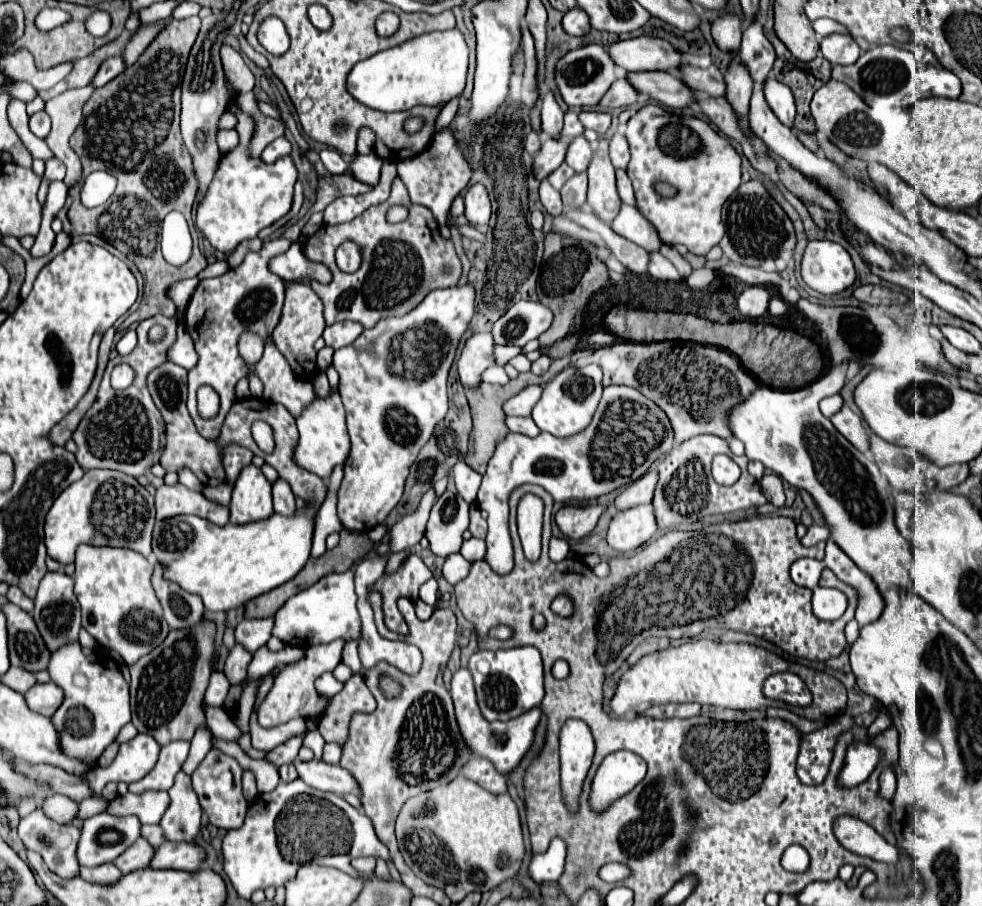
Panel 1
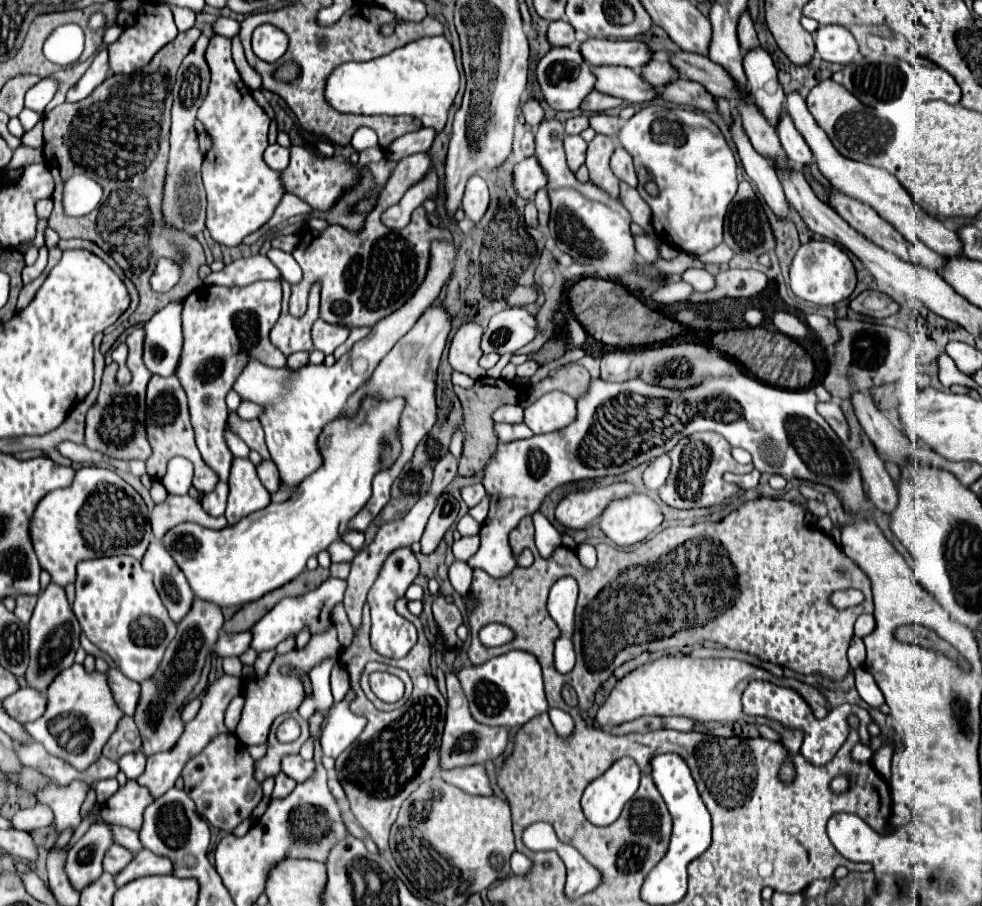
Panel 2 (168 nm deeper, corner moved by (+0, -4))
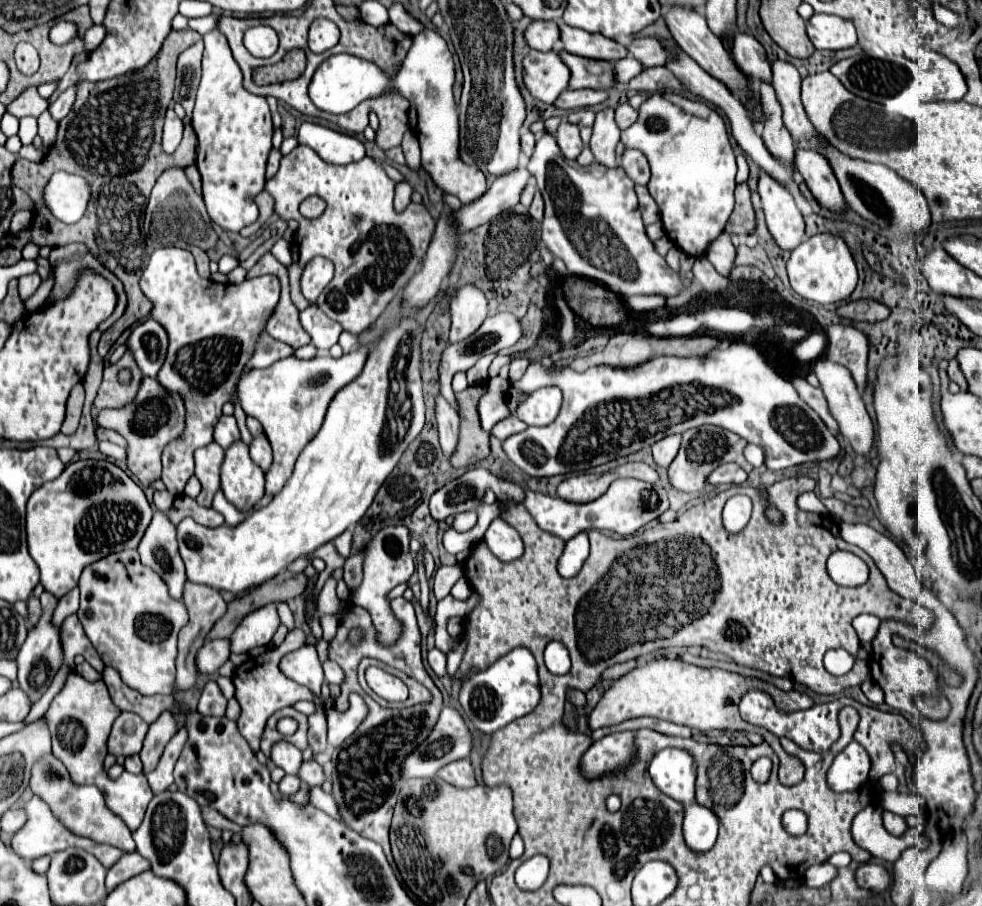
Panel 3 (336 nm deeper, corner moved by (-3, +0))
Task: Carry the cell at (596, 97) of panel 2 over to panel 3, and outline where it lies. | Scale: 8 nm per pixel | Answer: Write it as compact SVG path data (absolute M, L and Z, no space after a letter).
M565 90L563 96L559 96L553 102L553 106L565 110L577 110L577 108L589 108L601 104L605 98L607 98L605 90Z

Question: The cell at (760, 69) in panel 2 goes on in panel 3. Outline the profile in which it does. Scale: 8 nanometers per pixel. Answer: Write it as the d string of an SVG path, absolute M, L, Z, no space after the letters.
M761 84L759 92L761 92L765 120L767 120L761 138L767 146L767 150L771 152L771 156L785 160L785 162L793 162L795 160L795 142L793 142L789 130L783 126L781 106L775 98L775 90L771 84Z

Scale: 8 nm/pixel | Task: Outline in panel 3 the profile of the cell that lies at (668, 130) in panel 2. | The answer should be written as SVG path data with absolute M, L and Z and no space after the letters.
M656 92L641 104L637 122L621 132L621 142L627 148L641 150L649 160L651 180L647 188L659 206L667 236L685 254L693 258L703 256L707 246L723 232L725 222L733 210L737 166L721 114L706 102L688 99L676 93Z

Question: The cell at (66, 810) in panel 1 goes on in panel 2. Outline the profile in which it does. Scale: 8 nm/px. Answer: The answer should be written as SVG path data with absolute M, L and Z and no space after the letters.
M36 804L36 806L32 806L32 808L20 810L20 812L16 812L14 818L12 818L14 828L26 830L26 832L50 828L52 822L54 822L54 814L52 814L50 806L46 806L46 804Z

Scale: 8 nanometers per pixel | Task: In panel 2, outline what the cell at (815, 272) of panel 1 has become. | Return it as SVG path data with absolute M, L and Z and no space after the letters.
M812 240L808 244L802 244L796 252L792 266L790 266L790 288L792 292L818 306L828 306L842 302L848 298L856 288L856 270L848 254L830 240Z

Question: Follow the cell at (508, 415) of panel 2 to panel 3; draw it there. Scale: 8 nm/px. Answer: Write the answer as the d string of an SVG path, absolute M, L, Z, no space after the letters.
M500 376L491 378L487 382L487 390L477 404L477 412L479 412L479 420L481 420L483 430L489 432L501 418L509 416L509 408L503 402L504 393L509 386L509 381Z

